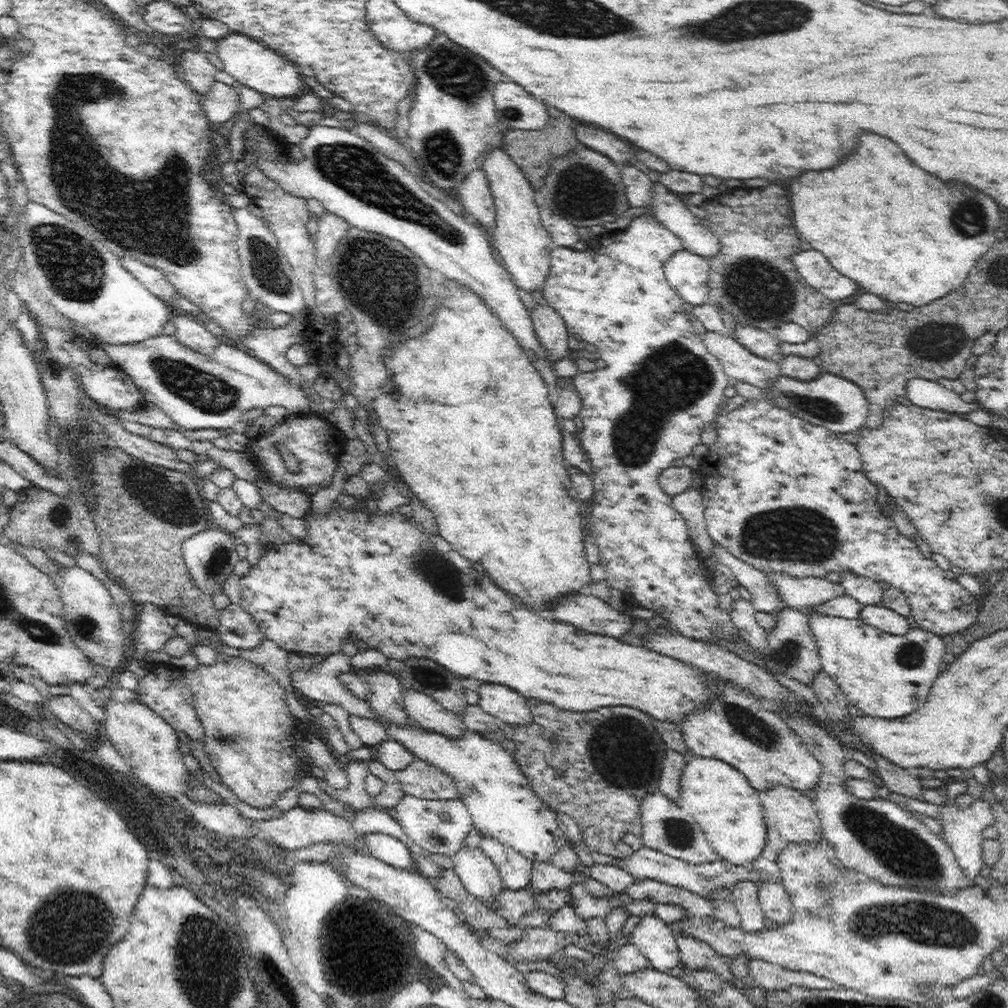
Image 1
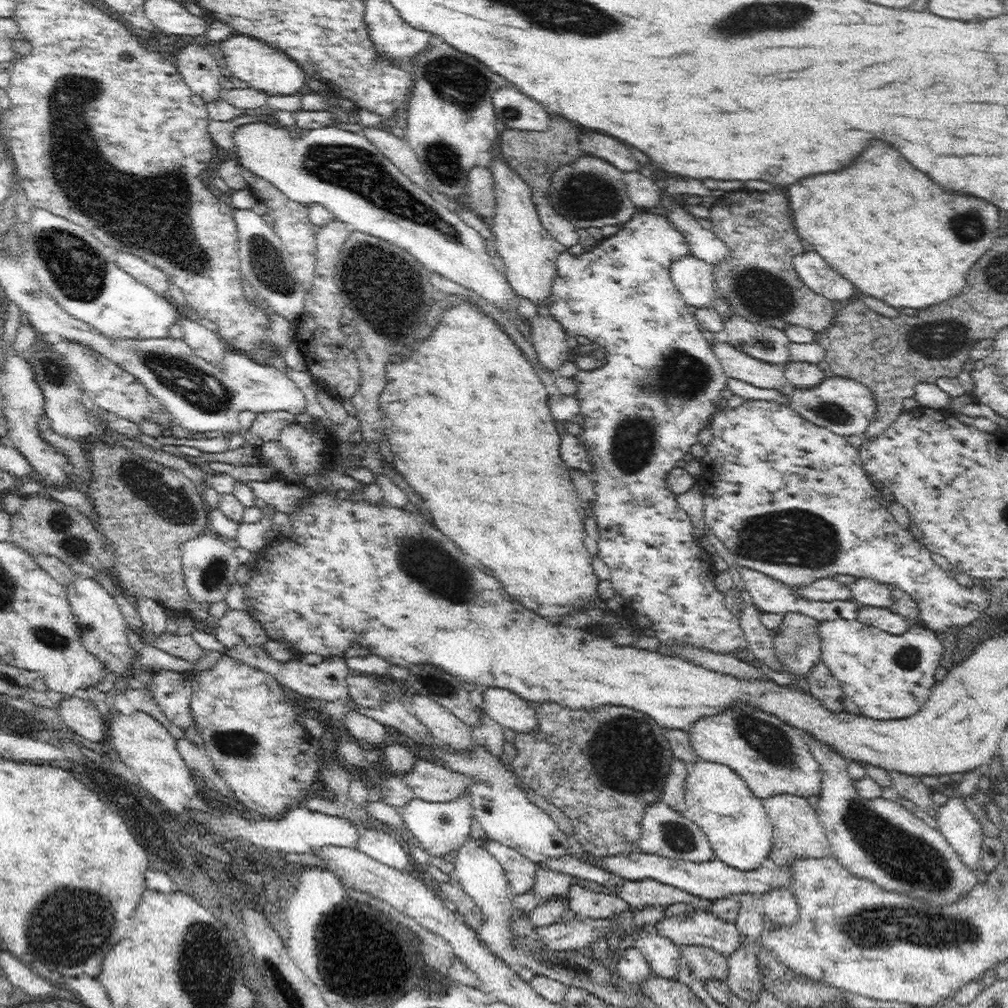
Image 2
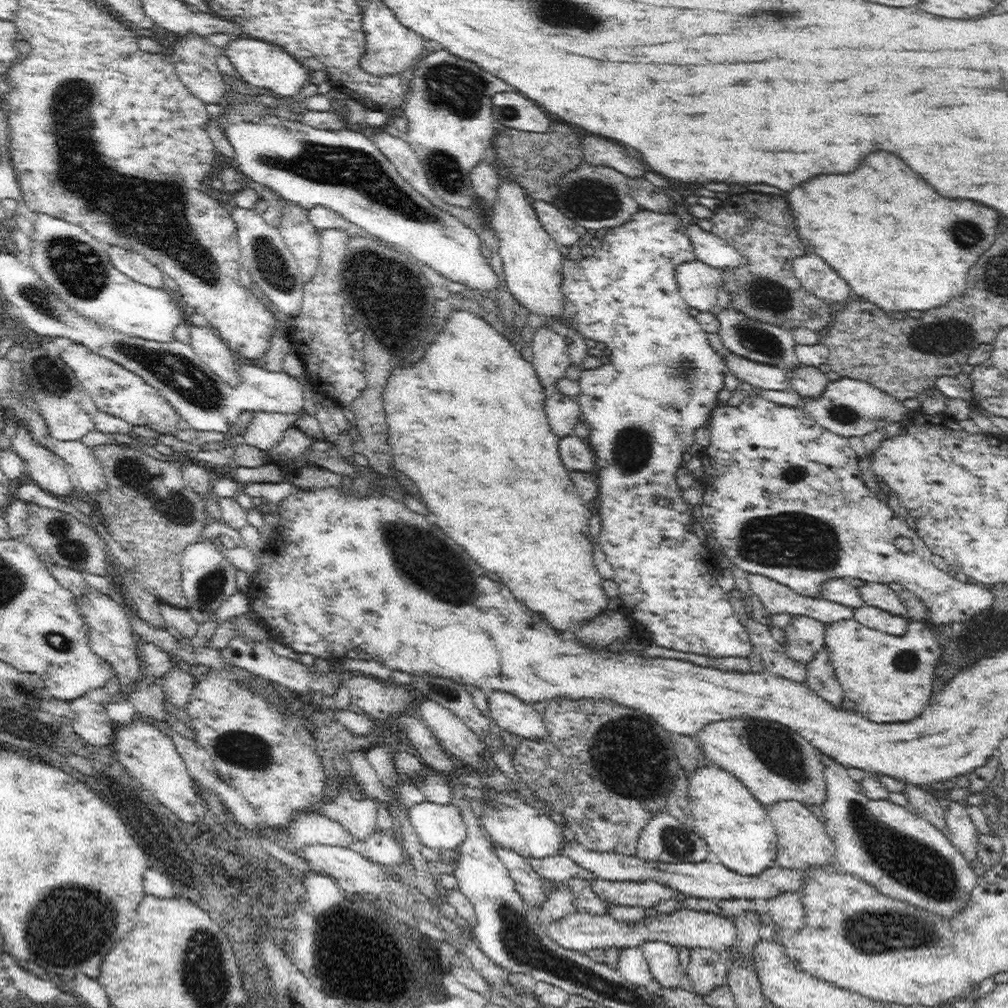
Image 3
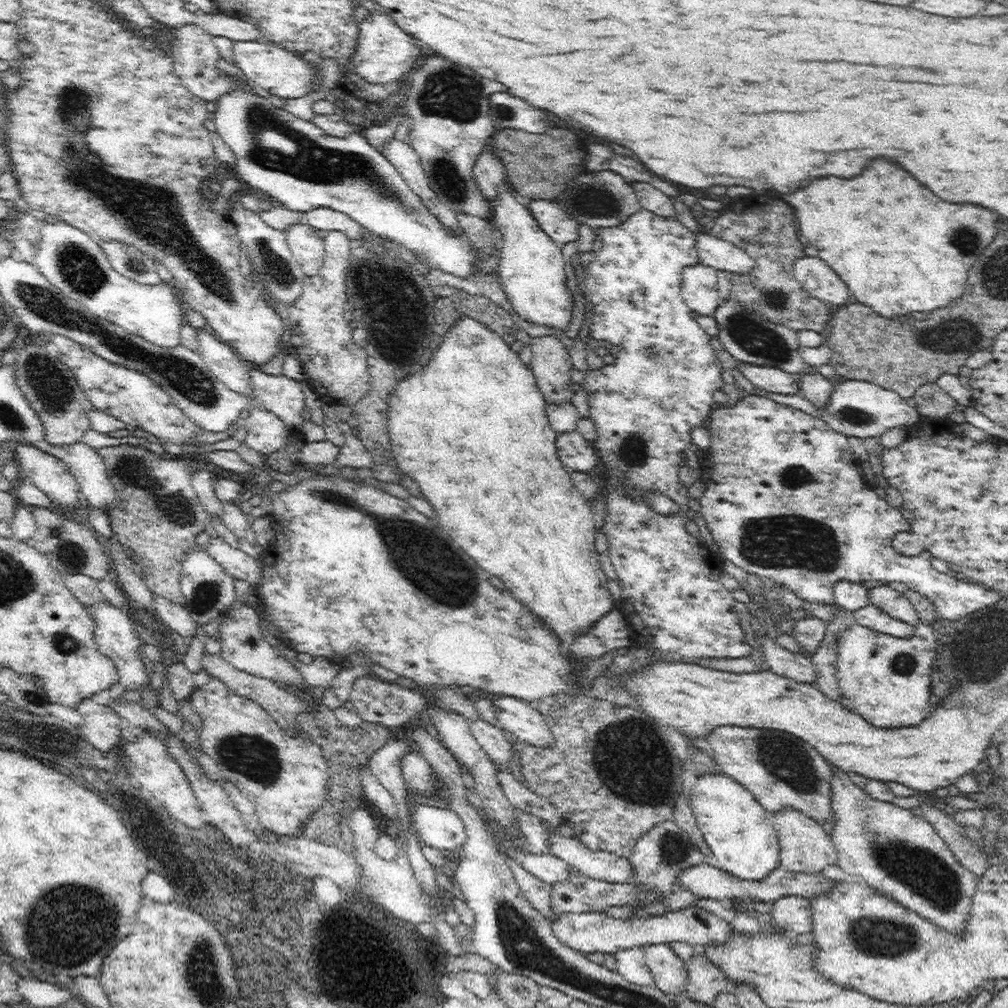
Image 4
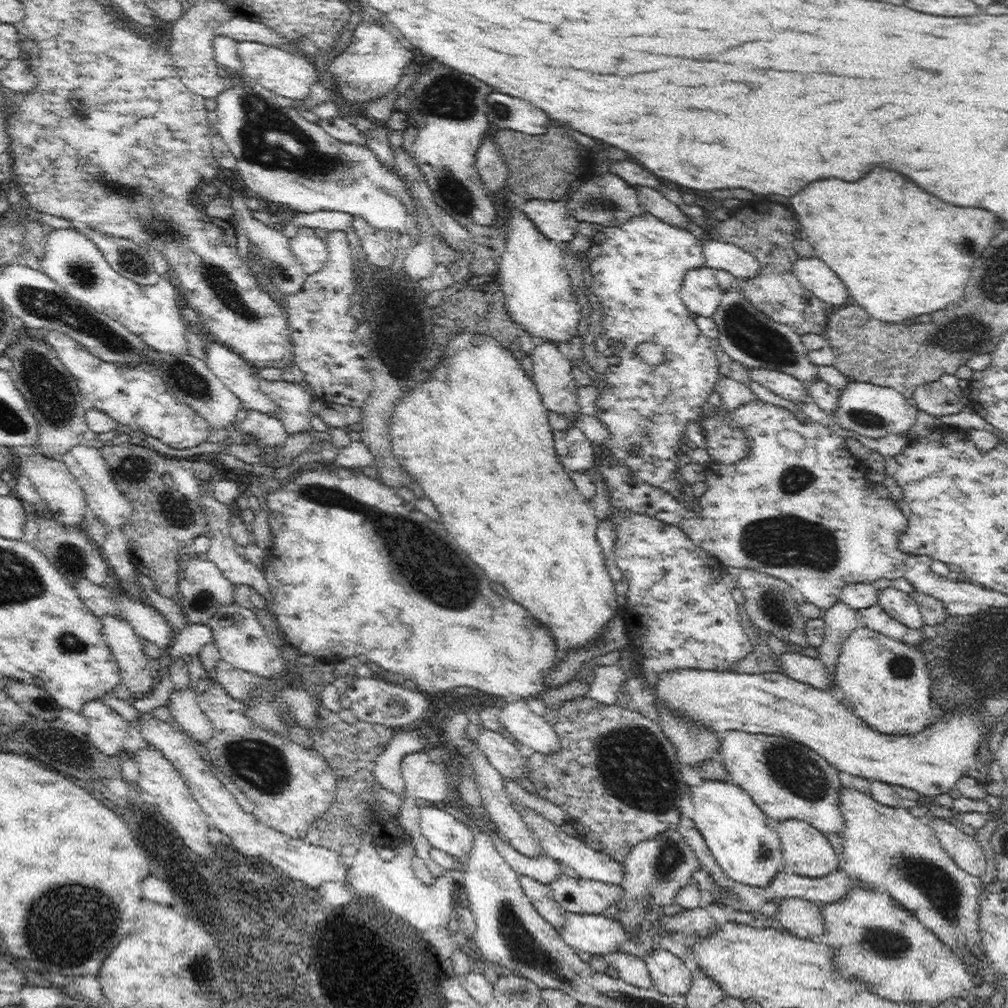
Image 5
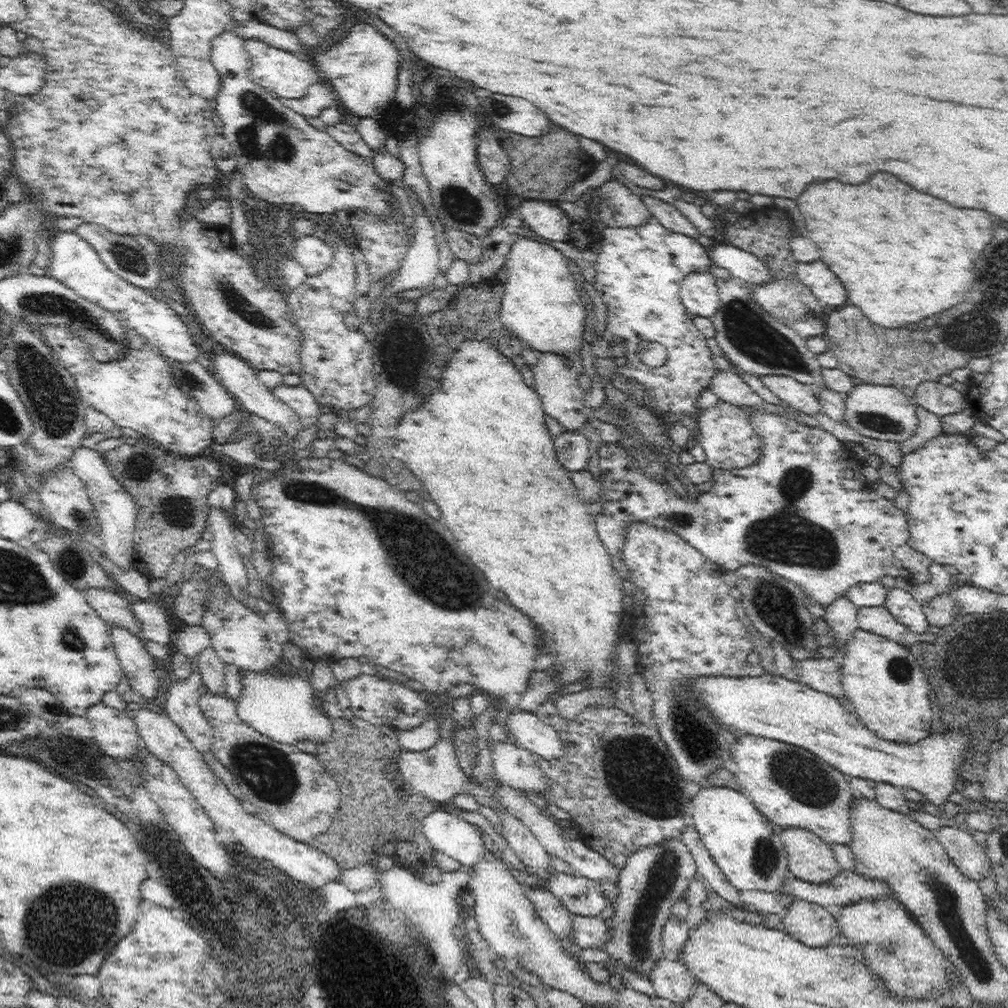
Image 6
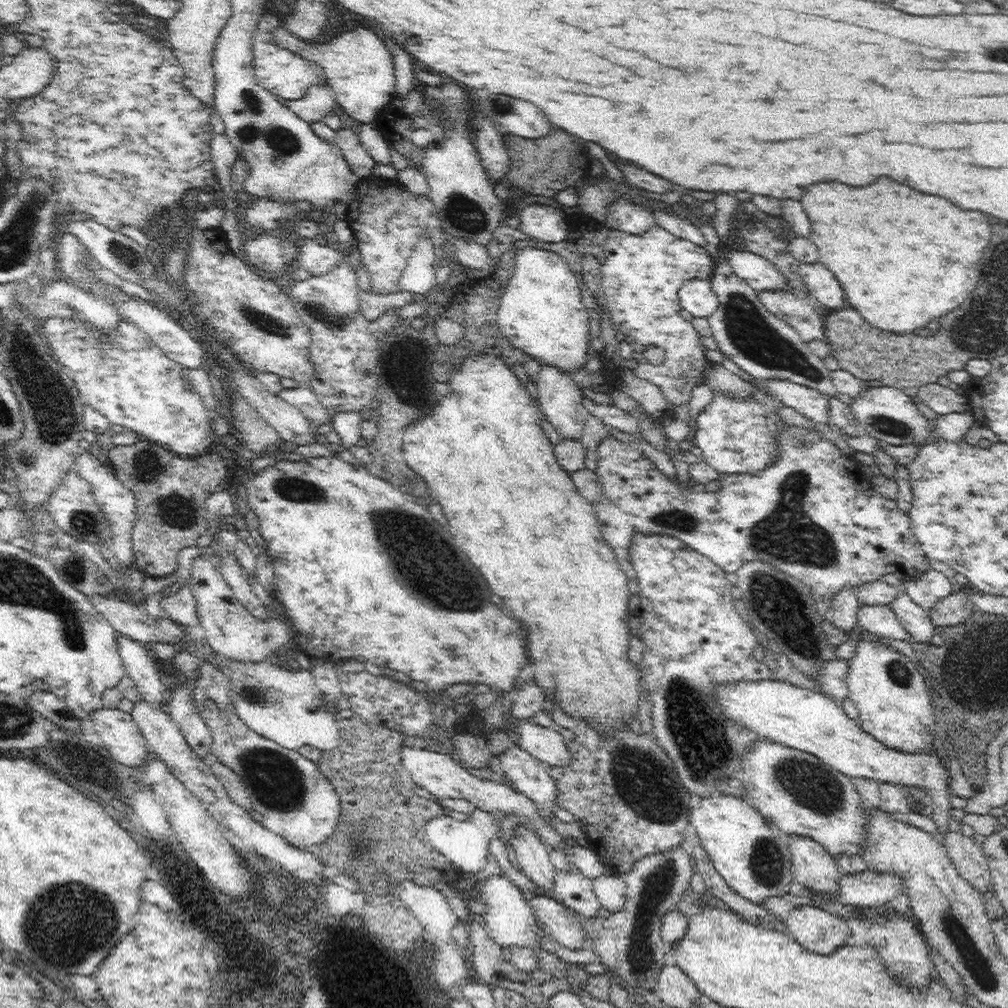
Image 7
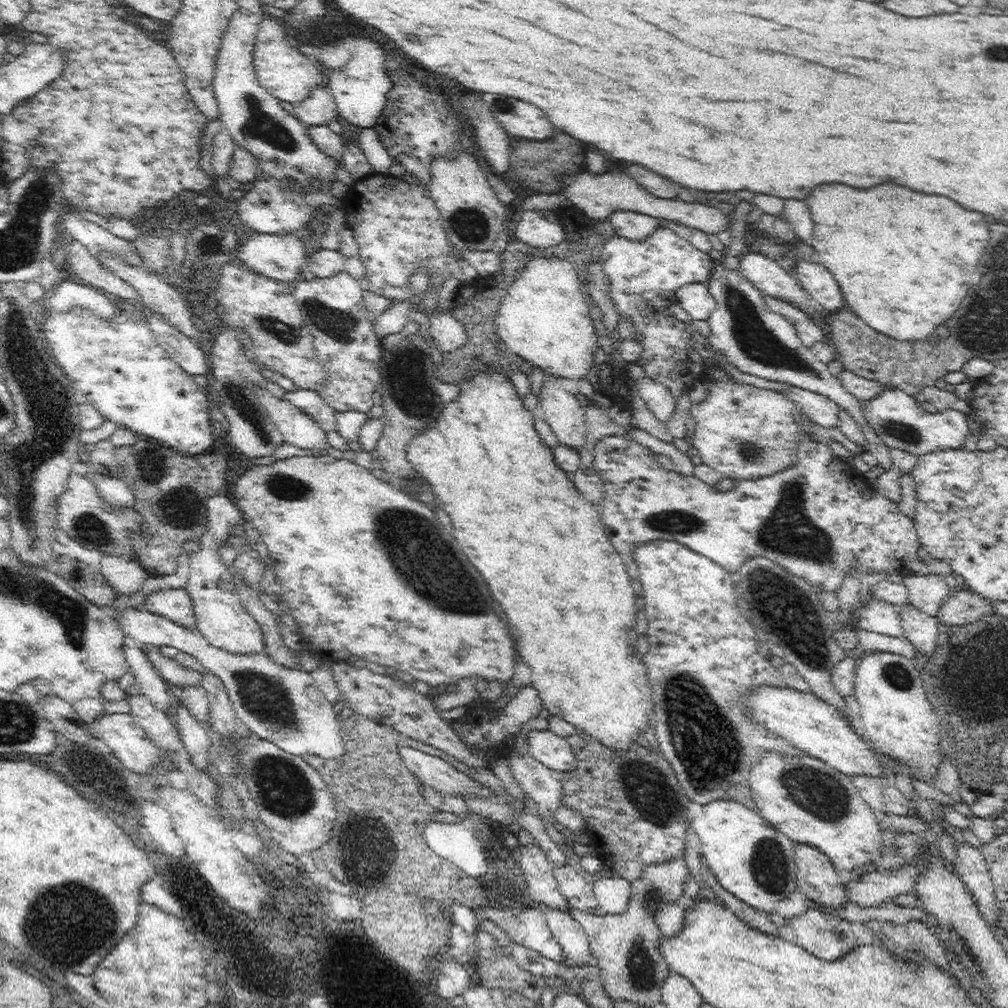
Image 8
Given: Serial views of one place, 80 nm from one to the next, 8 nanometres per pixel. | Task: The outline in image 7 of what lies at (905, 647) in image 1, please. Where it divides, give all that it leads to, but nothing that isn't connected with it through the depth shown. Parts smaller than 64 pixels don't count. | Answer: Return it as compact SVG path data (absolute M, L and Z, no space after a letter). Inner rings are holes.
M869 640L861 641L854 652L855 655L849 660L849 675L847 678L848 688L850 691L850 698L856 703L860 713L860 728L866 735L876 739L878 744L886 747L886 749L894 750L898 753L908 754L908 755L926 755L926 757L931 757L936 755L933 750L934 736L936 736L936 718L932 714L932 706L930 706L929 694L926 693L926 685L915 660L910 657L898 653L896 649L892 649L884 644L879 644L877 642L871 642Z

